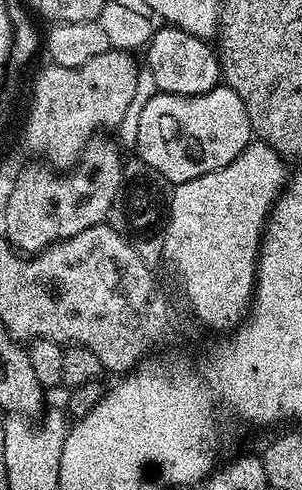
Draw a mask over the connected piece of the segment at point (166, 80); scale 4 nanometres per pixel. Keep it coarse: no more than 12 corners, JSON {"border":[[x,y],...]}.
{"border":[[159,26],[144,54],[163,95],[219,86],[215,48]]}

